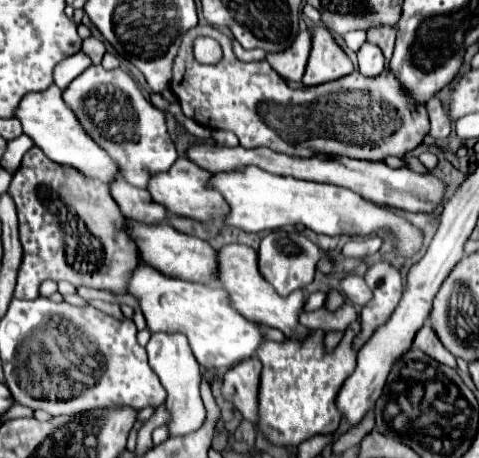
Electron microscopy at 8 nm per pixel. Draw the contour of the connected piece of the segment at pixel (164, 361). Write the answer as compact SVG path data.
M153 333L151 341L147 343L147 355L149 355L151 369L157 373L157 377L161 379L161 385L167 391L165 409L171 415L167 423L169 437L183 437L197 431L205 421L205 407L199 395L199 363L189 349L187 337L181 333L175 333L175 335Z

